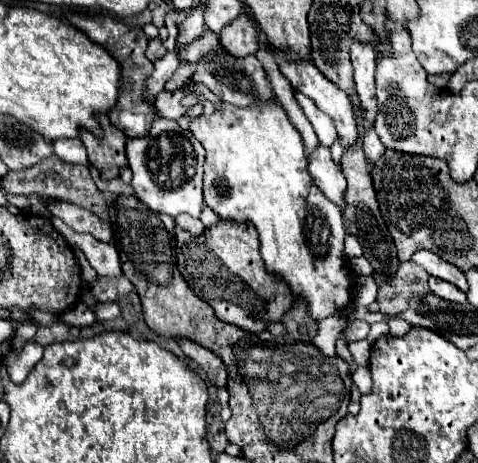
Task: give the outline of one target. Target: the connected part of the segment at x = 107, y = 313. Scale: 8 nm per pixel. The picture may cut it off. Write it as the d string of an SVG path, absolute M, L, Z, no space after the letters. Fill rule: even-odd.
M108 301L108 303L96 303L94 307L94 315L98 321L106 321L106 319L112 319L116 315L120 315L120 309L114 301Z

